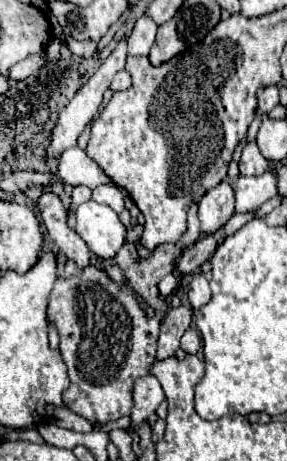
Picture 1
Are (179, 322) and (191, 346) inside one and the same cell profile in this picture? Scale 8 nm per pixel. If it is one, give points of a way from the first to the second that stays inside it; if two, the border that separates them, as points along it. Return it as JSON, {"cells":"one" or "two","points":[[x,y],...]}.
{"cells":"two","points":[[180,347],[181,339],[184,335],[184,332],[186,332],[186,330],[188,330],[188,328],[191,328],[193,325]]}

